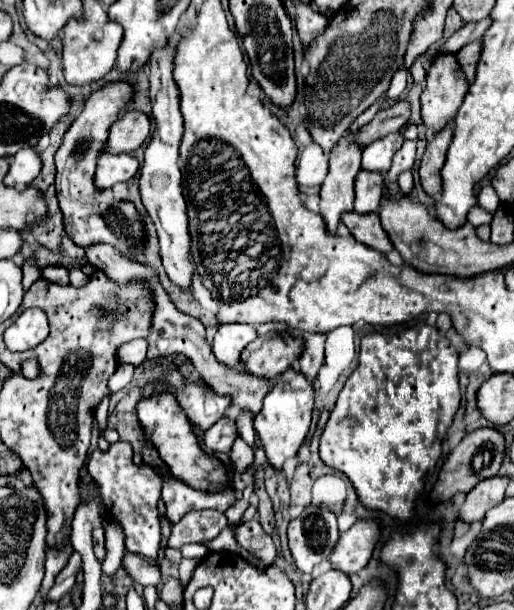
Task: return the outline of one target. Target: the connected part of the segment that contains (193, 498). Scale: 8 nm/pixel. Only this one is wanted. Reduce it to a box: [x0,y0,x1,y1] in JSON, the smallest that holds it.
[163,476,235,524]

